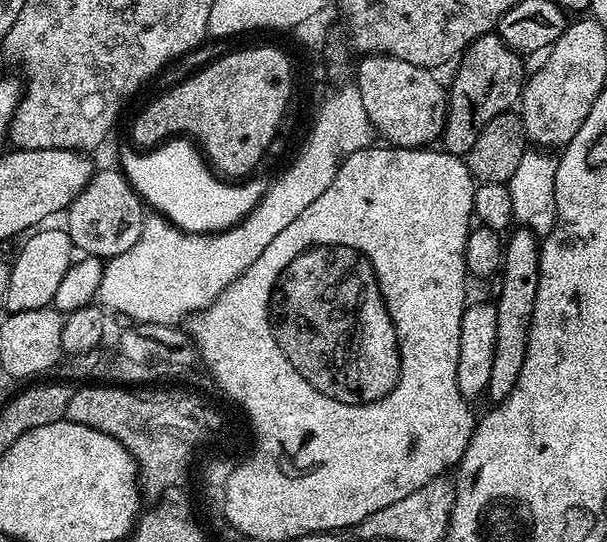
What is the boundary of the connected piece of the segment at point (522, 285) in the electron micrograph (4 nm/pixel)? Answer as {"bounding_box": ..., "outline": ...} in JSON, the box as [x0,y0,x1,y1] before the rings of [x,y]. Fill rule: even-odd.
{"bounding_box":[491,226,540,390],"outline":[[[522,226],[516,227],[511,234],[511,237],[506,237],[503,249],[501,275],[498,277],[499,297],[494,297],[493,300],[497,310],[497,346],[493,346],[491,388],[495,390],[499,387],[507,390],[517,386],[517,377],[521,374],[521,365],[525,362],[527,353],[529,326],[533,322],[533,302],[537,302],[540,237]]]}

